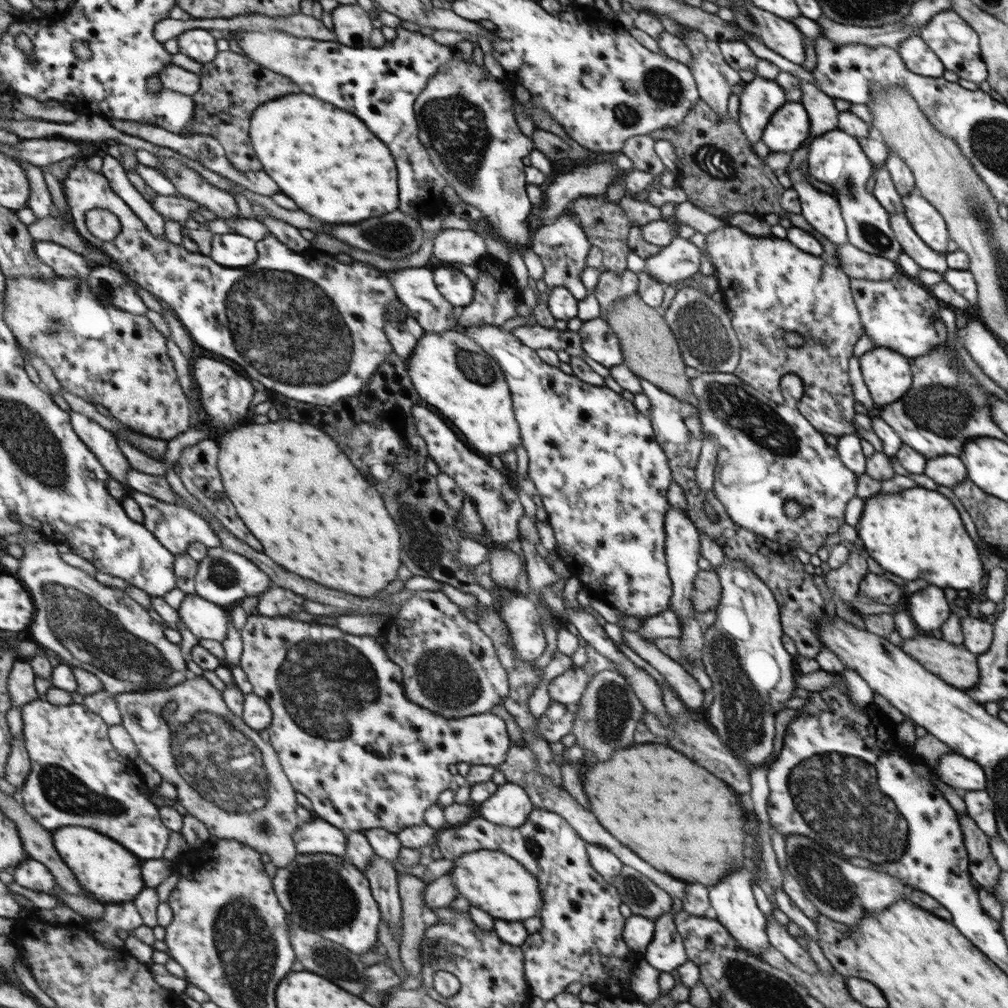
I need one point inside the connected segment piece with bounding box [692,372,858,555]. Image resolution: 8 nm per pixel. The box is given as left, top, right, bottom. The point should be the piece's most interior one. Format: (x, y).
(768, 453)

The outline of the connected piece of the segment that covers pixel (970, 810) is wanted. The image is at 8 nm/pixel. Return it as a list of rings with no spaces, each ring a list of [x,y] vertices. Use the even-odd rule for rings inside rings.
[[[985,790],[965,791],[962,798],[966,804],[967,814],[976,822],[978,828],[989,838],[999,836],[992,799]]]

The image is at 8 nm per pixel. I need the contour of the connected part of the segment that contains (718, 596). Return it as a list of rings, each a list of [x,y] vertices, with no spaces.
[[[716,570],[699,571],[695,579],[695,592],[692,594],[693,608],[705,613],[716,609],[722,599],[722,584]]]

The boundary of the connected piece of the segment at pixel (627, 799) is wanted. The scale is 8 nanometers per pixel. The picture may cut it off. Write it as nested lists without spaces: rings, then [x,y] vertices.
[[[638,744],[616,750],[608,760],[590,766],[582,784],[592,812],[600,816],[600,824],[604,824],[612,836],[624,840],[628,848],[640,852],[640,856],[660,872],[709,887],[715,886],[726,872],[740,866],[744,860],[746,818],[740,798],[734,796],[720,778],[664,744]]]

